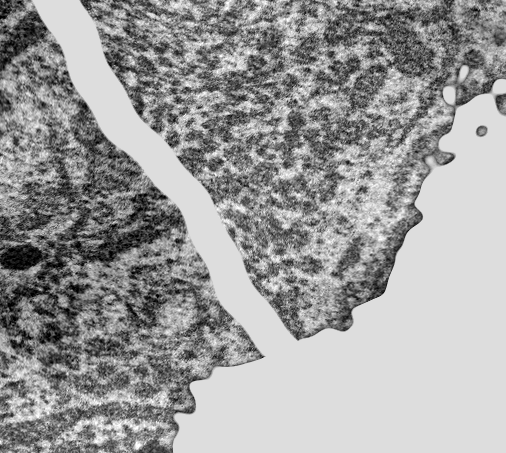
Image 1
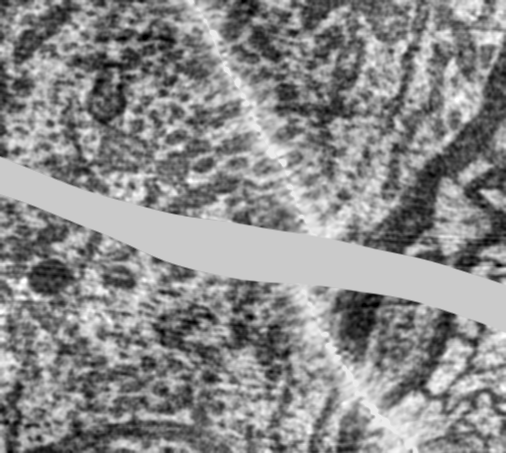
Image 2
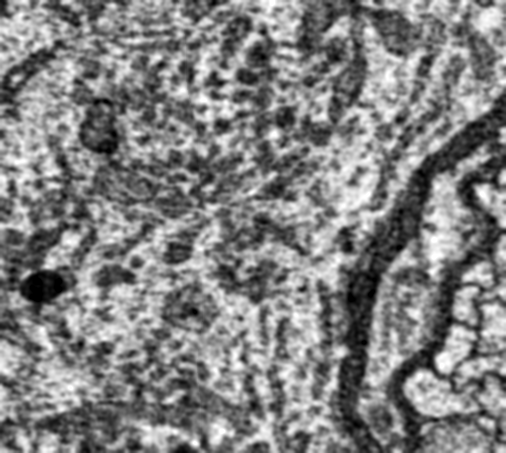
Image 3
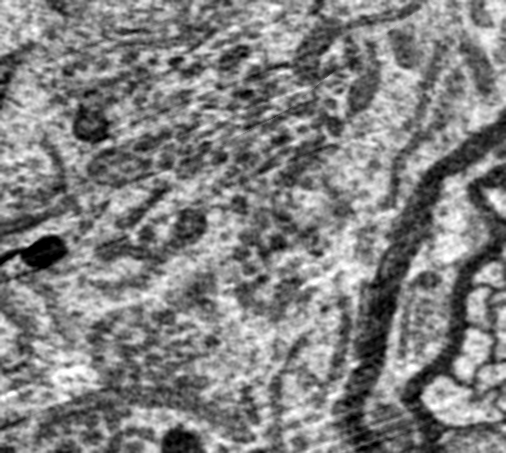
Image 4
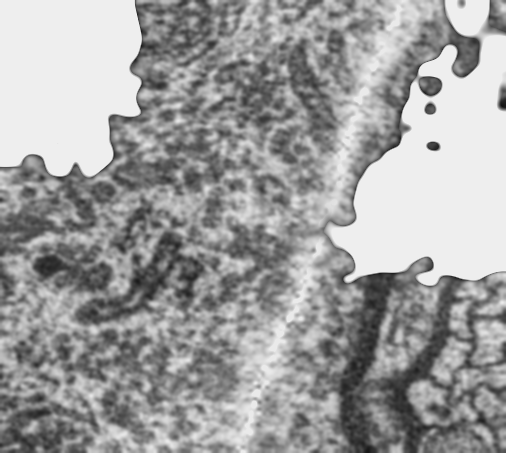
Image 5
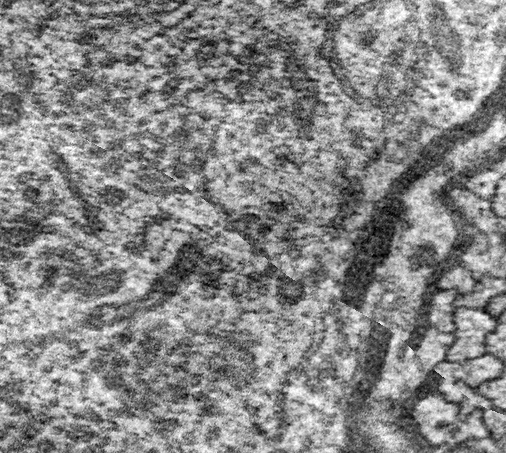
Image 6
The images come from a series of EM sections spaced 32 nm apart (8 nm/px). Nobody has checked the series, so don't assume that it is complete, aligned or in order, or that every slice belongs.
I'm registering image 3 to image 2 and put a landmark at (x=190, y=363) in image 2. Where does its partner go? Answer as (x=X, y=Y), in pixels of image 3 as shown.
(x=189, y=341)

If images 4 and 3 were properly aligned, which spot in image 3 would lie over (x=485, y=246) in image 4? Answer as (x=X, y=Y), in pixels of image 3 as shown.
(x=474, y=247)

